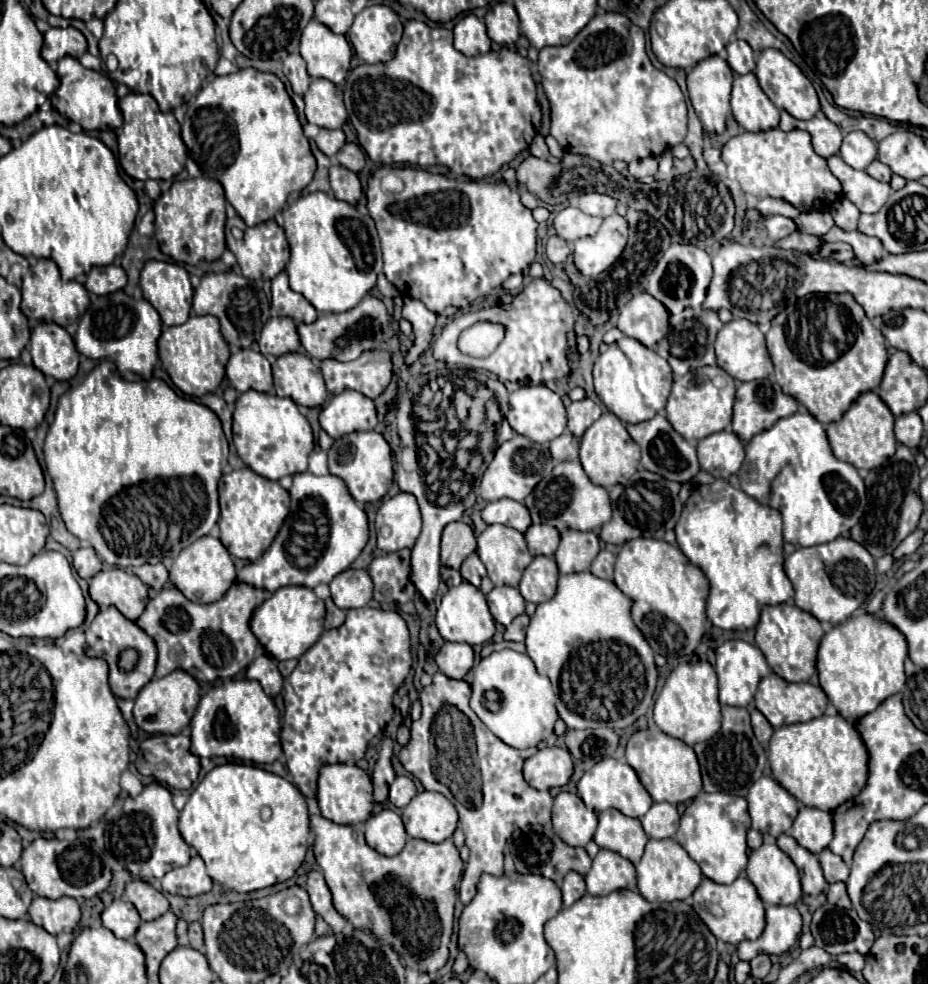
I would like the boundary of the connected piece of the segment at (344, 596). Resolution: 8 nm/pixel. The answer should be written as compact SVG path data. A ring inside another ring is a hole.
M348 568L330 582L330 592L338 608L362 608L372 600L372 578L366 570Z

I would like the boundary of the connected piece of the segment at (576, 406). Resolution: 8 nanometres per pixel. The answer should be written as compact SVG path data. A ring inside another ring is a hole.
M584 398L580 402L572 402L568 408L568 430L576 436L582 438L582 434L600 418L600 408L590 400Z

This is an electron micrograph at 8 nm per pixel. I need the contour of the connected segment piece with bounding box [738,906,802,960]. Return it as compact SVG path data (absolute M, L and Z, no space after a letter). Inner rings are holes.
M768 906L766 908L766 928L752 942L744 940L738 944L740 960L752 960L758 954L784 954L788 952L800 936L802 918L796 906Z

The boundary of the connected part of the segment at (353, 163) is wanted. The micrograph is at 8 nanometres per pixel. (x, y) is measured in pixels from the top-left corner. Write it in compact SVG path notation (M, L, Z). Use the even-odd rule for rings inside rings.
M344 144L340 150L338 150L338 154L336 154L336 158L338 158L338 162L344 166L344 168L348 168L348 170L352 170L352 172L360 172L362 168L364 168L364 164L366 164L366 156L364 156L364 152L360 150L360 146L358 144Z

